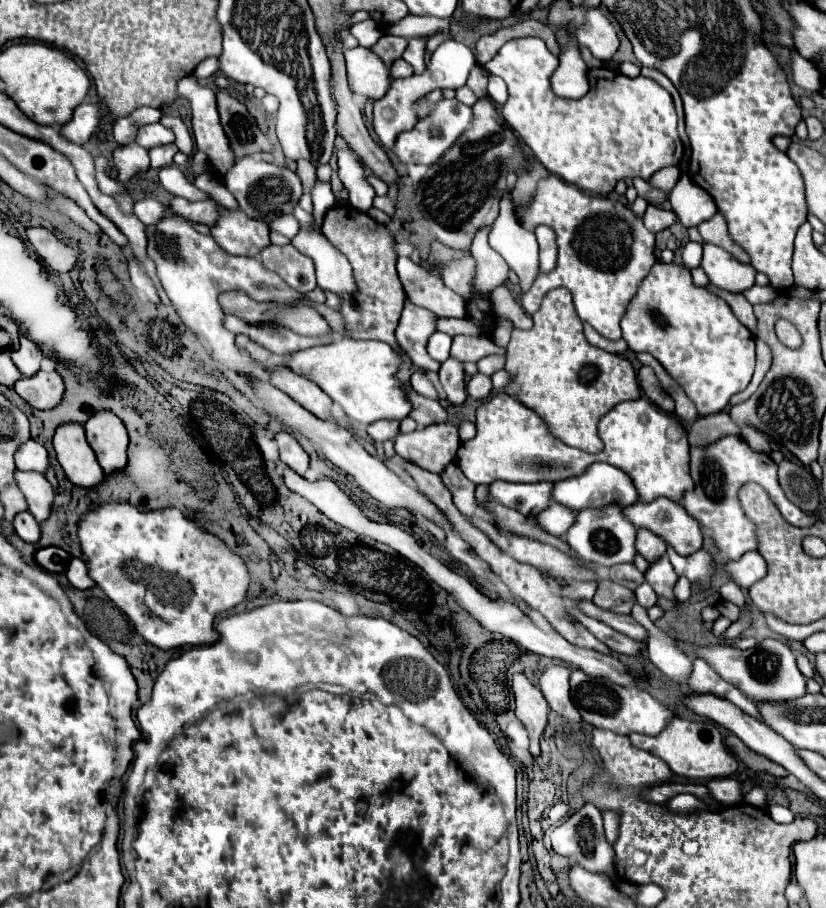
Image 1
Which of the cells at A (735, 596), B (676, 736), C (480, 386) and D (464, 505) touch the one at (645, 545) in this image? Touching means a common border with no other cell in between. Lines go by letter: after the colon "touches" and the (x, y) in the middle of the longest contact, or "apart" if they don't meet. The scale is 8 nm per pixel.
A: apart
B: apart
C: apart
D: apart

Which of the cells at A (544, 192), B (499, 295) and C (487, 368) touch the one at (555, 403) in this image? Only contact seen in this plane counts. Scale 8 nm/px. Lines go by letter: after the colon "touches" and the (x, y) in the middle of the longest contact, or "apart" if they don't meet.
A: touches (571, 298)
B: touches (528, 328)
C: touches (505, 360)

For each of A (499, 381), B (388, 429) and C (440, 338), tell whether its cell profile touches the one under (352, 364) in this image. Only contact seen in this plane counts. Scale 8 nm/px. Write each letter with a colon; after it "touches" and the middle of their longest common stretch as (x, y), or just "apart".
A: apart
B: touches (382, 419)
C: apart

